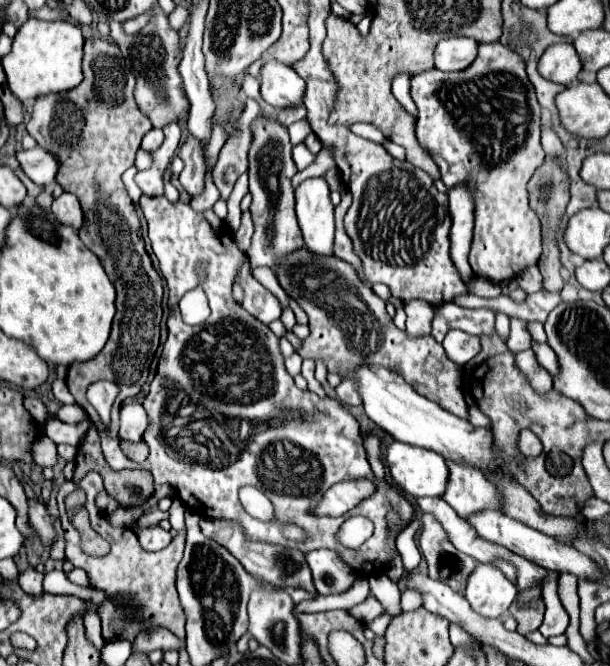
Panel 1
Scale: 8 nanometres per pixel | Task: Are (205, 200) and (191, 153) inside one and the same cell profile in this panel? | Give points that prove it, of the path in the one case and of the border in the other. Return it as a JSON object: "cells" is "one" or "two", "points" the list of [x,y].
{"cells":"two","points":[[191,197],[195,197],[196,195],[202,193],[202,191],[204,190],[205,174],[209,171]]}

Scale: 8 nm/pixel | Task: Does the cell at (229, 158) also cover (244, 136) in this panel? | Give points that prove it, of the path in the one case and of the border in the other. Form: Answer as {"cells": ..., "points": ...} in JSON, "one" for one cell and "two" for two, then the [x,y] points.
{"cells":"one","points":[[240,149]]}

